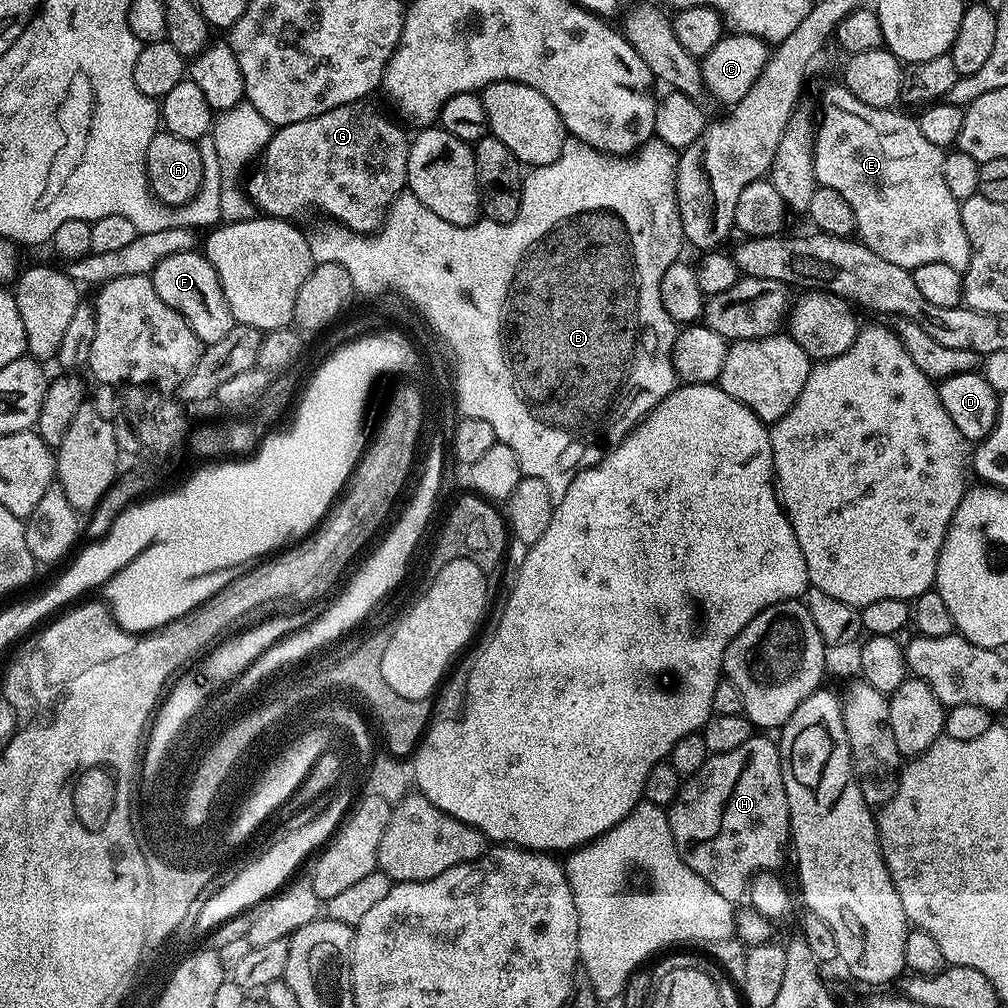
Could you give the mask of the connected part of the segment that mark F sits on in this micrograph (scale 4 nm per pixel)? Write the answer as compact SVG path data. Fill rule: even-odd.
M203 251L170 254L170 258L162 258L162 262L158 262L158 266L150 275L154 282L154 290L158 290L158 298L162 298L166 306L182 314L182 318L186 318L190 330L194 330L201 345L222 342L222 338L226 338L226 334L230 334L230 330L236 327L237 322L226 302L222 282Z

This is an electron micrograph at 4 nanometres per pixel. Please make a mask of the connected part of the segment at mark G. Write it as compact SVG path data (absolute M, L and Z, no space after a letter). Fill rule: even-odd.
M359 103L343 104L334 110L326 110L326 114L318 114L314 118L306 118L302 122L294 122L293 124L281 124L273 131L270 142L264 147L262 155L259 157L258 165L260 170L256 177L253 178L250 186L248 185L248 193L259 208L261 213L277 218L296 218L299 212L304 212L307 208L318 208L322 212L326 212L333 221L344 225L347 228L353 228L356 232L365 234L375 231L386 215L386 211L392 201L396 199L398 193L405 191L408 182L408 149L410 147L410 136L407 136L401 125L395 119L387 120L380 112L375 112L372 108L360 108Z

